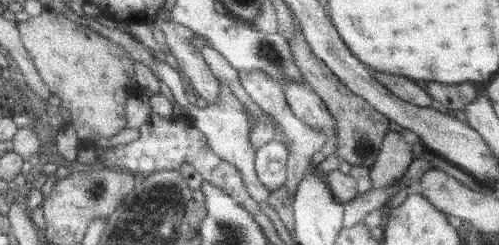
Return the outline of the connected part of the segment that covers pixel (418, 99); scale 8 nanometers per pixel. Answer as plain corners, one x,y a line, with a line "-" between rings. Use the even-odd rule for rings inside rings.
373,70
372,76
375,80
381,82
390,93
393,92
401,100
421,107
429,107
432,104
429,93
421,86
418,86
413,79
398,76
397,74
389,75
377,70

